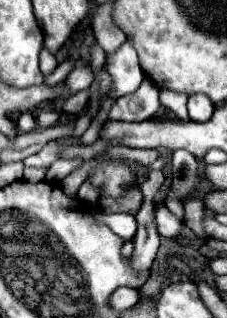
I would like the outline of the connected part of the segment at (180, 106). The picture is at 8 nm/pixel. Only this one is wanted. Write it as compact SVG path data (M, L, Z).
M160 89L159 99L161 105L173 111L177 118L184 122L190 120L187 112L188 95L168 89Z

